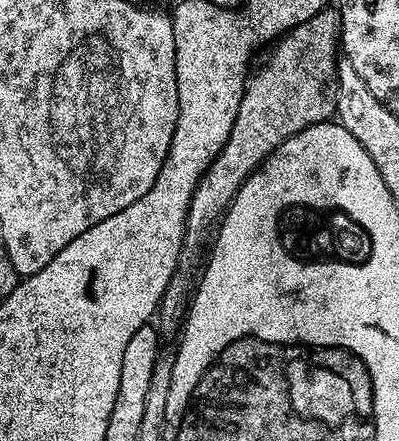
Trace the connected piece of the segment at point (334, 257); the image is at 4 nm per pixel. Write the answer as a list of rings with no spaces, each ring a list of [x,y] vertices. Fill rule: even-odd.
[[[291,199],[291,203],[283,203],[283,207],[275,211],[275,243],[279,243],[279,251],[283,251],[283,255],[299,259],[299,267],[348,267],[351,263],[363,263],[373,257],[373,237],[371,231],[367,231],[367,223],[359,223],[359,219],[355,219],[347,207],[339,207],[339,203],[303,203],[303,199]]]

